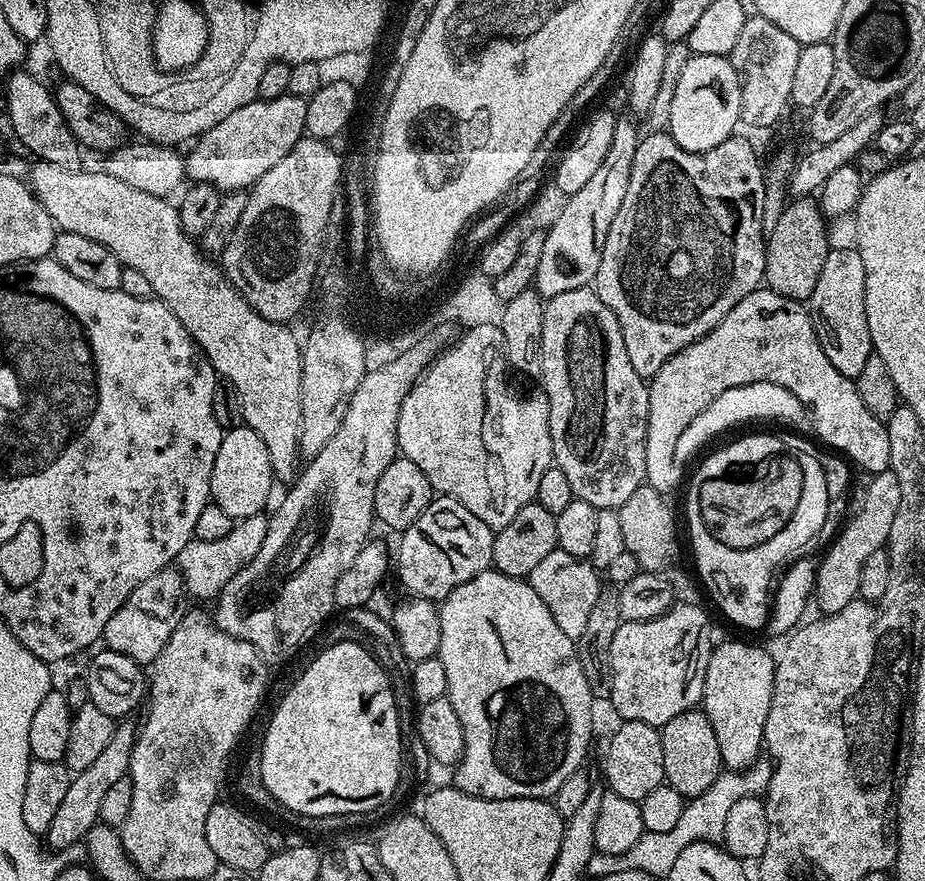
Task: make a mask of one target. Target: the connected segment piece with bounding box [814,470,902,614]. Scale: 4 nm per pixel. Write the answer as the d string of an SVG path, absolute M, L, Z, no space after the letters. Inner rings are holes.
M889 470L877 472L869 480L872 481L864 492L864 501L861 502L860 509L847 517L846 523L836 533L836 539L823 553L824 561L821 559L816 569L814 600L815 603L816 600L820 603L821 613L841 612L850 601L859 597L862 566L874 550L887 545L890 526L898 515L898 505L902 499L898 478L894 478L894 474Z

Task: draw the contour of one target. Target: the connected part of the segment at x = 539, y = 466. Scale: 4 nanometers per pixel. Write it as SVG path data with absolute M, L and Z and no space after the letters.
M474 325L464 333L460 341L449 343L429 364L410 394L406 394L398 414L396 446L399 455L410 458L410 462L426 474L433 493L462 502L474 518L499 530L514 522L514 514L518 514L522 506L535 501L538 481L548 468L553 467L548 400L540 390L529 396L488 392L488 384L494 380L497 359L502 356L502 330L498 325Z

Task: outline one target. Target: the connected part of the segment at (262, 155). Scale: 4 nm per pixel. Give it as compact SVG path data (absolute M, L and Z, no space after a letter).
M284 95L273 100L257 98L242 110L234 110L214 130L195 141L192 153L186 156L186 176L198 184L213 184L221 193L251 189L253 184L276 163L282 162L305 135L307 99Z

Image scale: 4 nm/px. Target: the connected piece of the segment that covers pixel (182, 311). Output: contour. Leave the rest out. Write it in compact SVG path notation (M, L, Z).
M37 159L32 168L30 187L38 202L50 214L50 218L61 232L82 234L94 242L102 242L110 254L120 259L121 264L130 270L138 270L150 281L153 297L162 301L167 308L186 326L186 330L194 338L194 342L206 354L212 363L217 377L223 378L234 386L238 398L242 402L244 424L262 442L266 442L266 450L270 453L272 474L277 481L295 481L298 476L300 454L300 391L302 390L302 344L291 332L287 323L279 324L273 320L262 318L242 298L238 289L224 275L224 269L215 259L204 255L200 245L182 230L180 209L171 199L145 194L142 190L134 190L126 182L118 178L110 178L102 170L88 172L64 170L53 162Z

